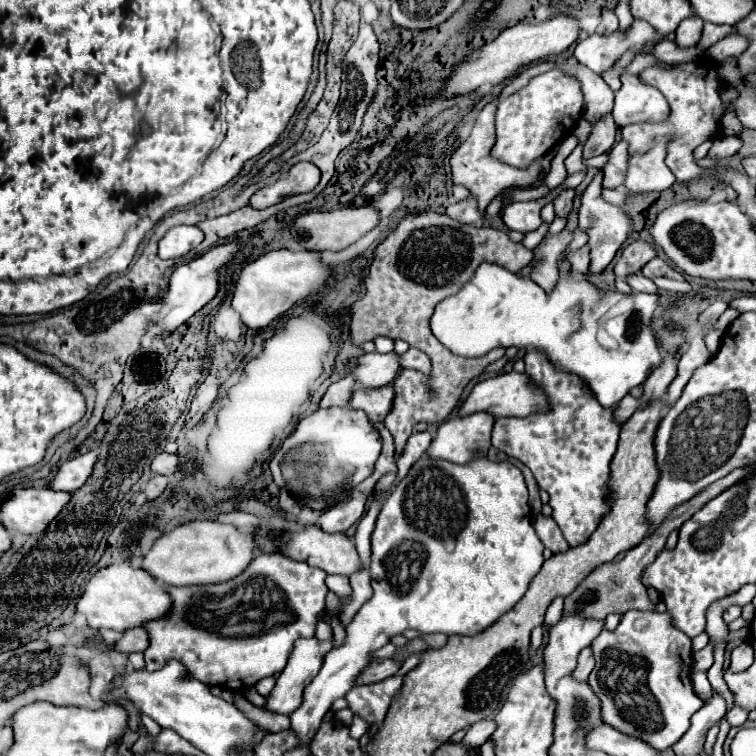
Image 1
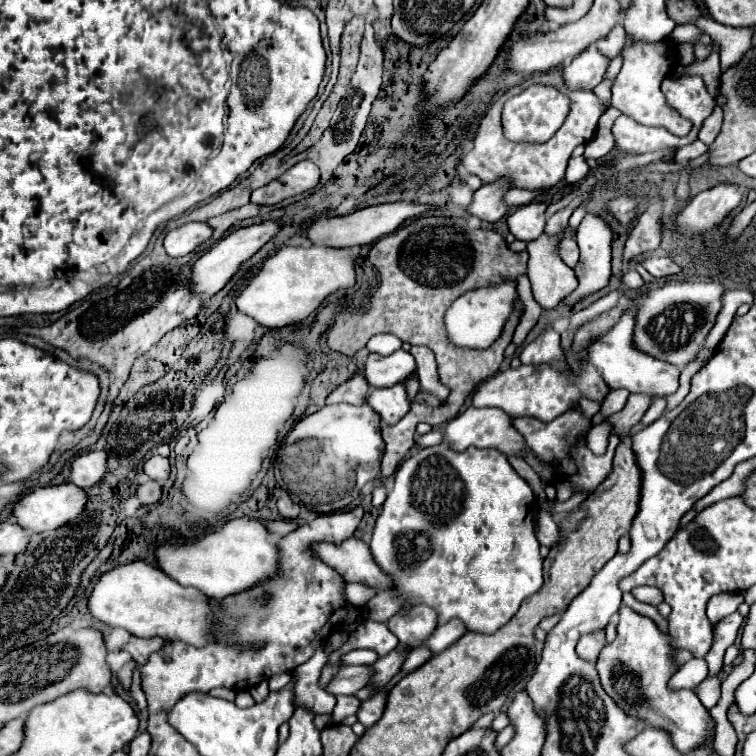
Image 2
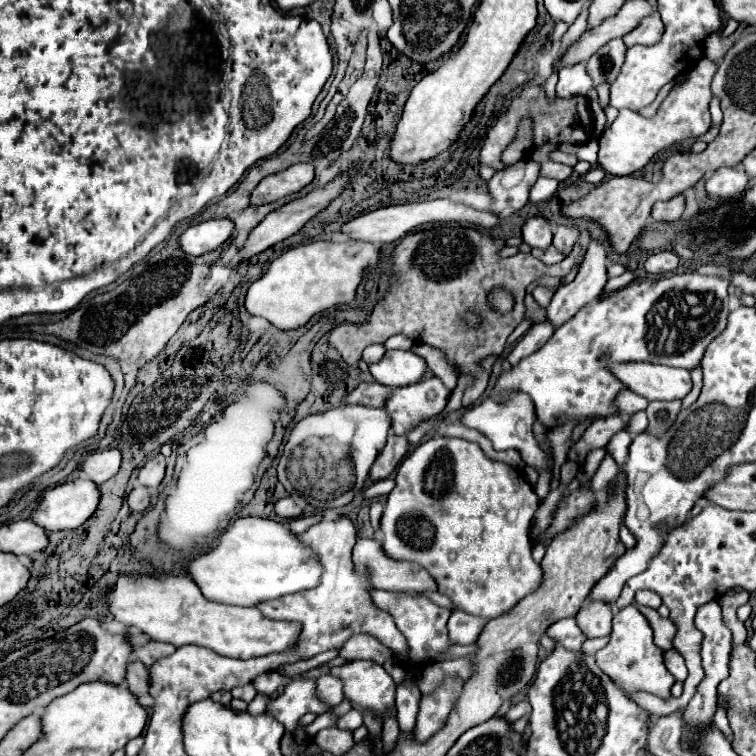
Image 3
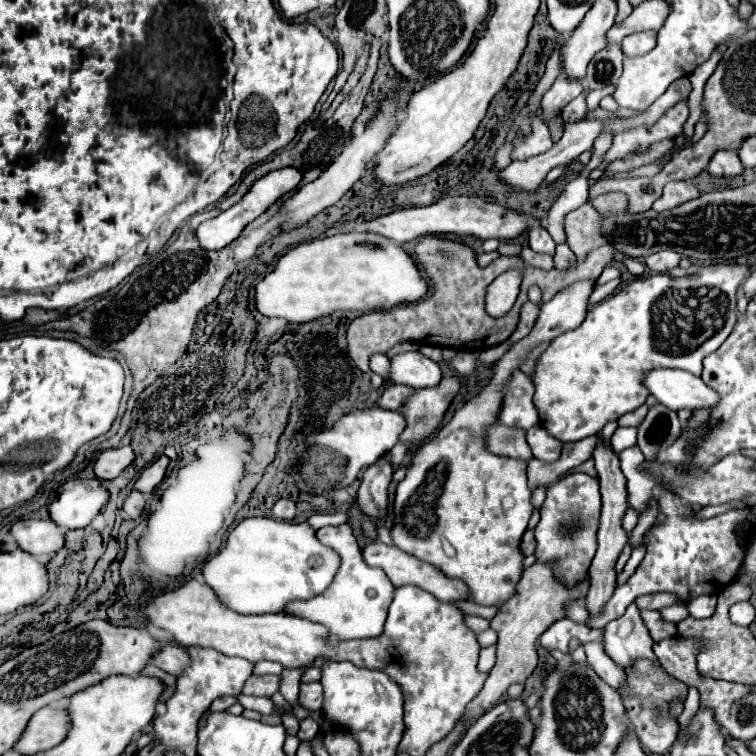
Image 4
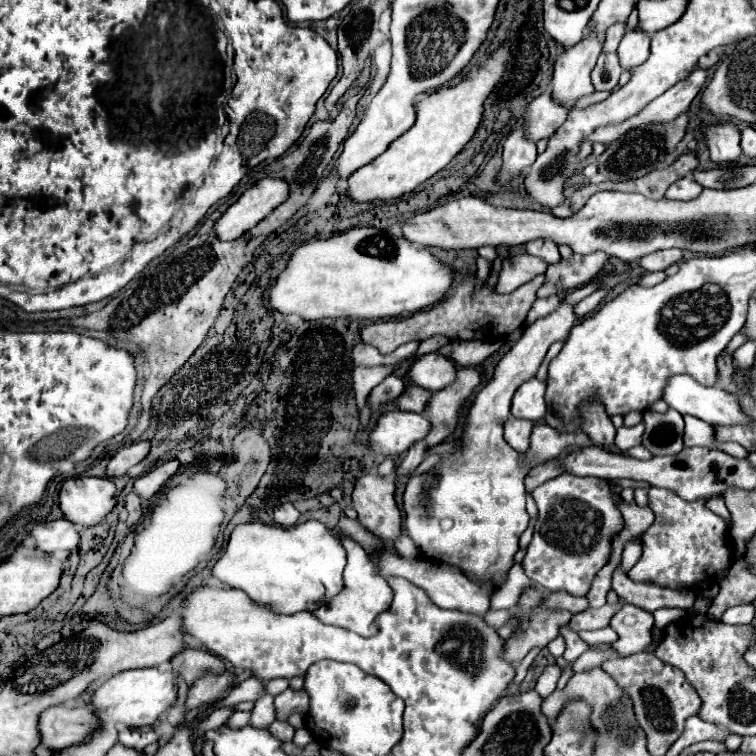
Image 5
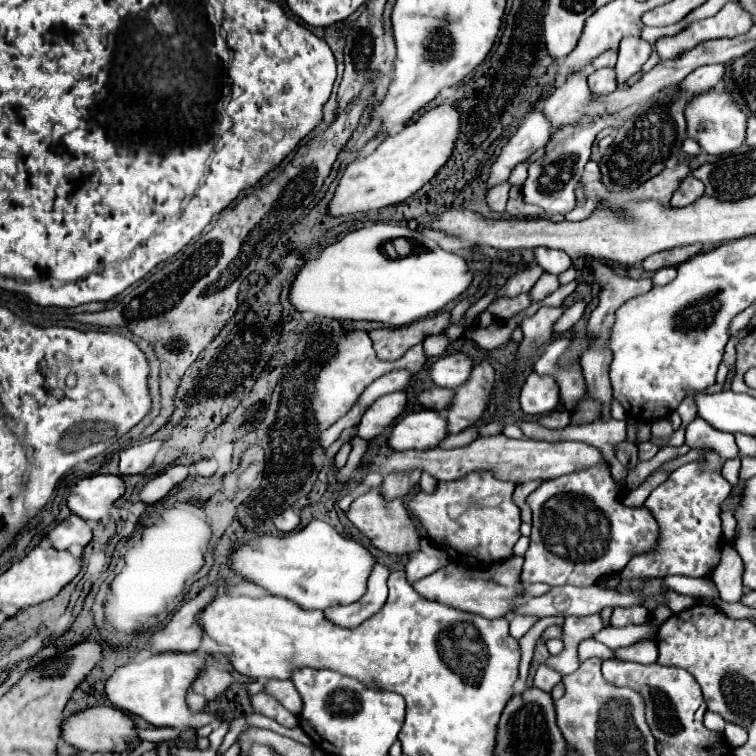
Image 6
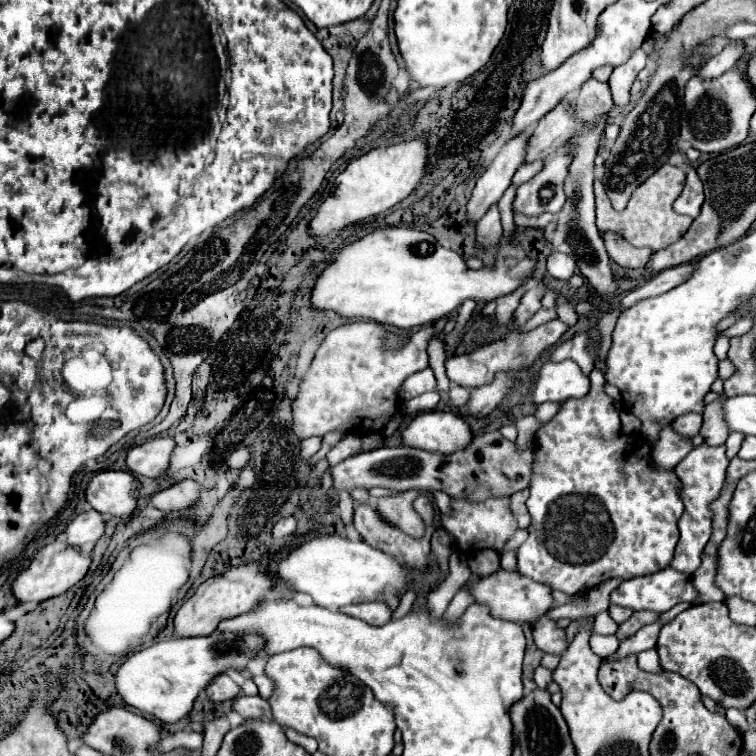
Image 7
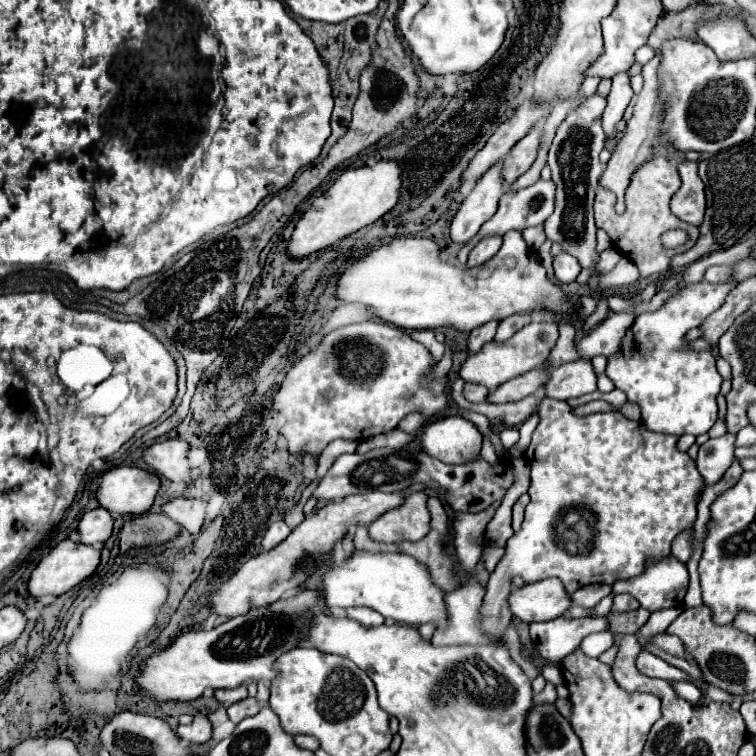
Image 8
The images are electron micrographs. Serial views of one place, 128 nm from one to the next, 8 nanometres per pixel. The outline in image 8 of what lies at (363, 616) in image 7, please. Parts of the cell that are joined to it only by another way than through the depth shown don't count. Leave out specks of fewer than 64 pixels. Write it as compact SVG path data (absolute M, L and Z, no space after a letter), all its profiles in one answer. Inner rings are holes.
M348 608L346 614L348 614L348 618L360 622L366 628L374 628L374 626L384 624L384 618L378 612L372 612L372 608Z

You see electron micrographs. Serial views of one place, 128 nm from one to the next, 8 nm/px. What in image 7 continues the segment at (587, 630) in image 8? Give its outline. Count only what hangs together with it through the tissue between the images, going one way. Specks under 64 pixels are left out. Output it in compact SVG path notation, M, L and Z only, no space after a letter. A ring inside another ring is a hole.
M608 612L596 614L596 622L594 622L596 634L616 634L616 630L618 630L618 624L608 616ZM542 616L532 625L532 636L536 646L546 654L560 656L568 648L566 630L558 628L552 618Z

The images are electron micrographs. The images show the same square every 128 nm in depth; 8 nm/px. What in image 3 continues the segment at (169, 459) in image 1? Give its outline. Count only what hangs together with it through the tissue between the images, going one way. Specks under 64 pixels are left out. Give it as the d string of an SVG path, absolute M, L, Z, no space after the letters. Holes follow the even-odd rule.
M162 454L154 456L152 460L146 462L146 466L140 468L138 472L138 482L146 488L158 488L166 470L166 458Z

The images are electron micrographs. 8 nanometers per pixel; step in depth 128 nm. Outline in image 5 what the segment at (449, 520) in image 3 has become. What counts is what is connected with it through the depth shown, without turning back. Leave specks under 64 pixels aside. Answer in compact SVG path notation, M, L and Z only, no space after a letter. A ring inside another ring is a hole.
M562 302L556 312L526 326L522 338L498 362L492 380L476 394L474 404L466 414L462 450L442 458L430 472L408 480L404 492L406 534L424 552L424 556L458 566L478 584L500 588L502 582L506 582L506 574L512 568L514 554L518 552L518 538L530 520L524 506L524 476L528 470L540 462L544 464L554 456L560 456L572 444L593 445L582 430L560 436L552 426L536 423L531 433L526 466L520 466L520 454L512 450L502 436L504 423L511 415L511 401L516 388L536 376L548 348L558 340L566 340L574 322L574 308Z

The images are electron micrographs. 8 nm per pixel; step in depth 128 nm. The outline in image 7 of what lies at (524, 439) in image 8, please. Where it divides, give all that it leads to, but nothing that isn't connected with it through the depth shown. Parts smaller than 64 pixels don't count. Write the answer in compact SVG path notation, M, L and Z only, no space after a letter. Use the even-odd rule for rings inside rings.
M540 404L538 410L534 412L534 418L544 424L544 422L548 422L550 418L554 418L554 414L558 412L558 408L560 408L560 404Z

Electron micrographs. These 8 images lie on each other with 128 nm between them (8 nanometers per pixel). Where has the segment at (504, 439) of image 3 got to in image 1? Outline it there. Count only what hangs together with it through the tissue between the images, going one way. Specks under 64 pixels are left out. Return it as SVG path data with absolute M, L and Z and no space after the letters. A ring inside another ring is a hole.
M474 412L468 416L452 416L440 424L436 438L428 448L428 456L464 464L478 456L486 456L494 426L492 414Z

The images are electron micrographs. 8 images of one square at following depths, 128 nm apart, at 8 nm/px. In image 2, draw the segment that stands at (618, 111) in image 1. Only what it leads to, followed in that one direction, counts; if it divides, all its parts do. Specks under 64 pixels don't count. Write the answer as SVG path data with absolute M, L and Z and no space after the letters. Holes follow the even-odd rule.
M662 40L658 44L630 44L622 52L622 70L612 84L610 106L618 108L626 116L632 116L640 124L662 126L676 136L686 136L692 128L692 122L682 118L676 110L672 110L666 104L664 94L660 90L662 80L668 78L676 66L678 66L678 52L676 52L676 44L670 40Z

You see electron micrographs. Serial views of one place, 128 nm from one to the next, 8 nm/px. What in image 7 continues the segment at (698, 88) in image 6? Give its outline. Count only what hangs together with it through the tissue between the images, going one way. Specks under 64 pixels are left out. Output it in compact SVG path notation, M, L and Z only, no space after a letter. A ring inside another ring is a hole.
M730 40L728 46L724 46L724 50L720 54L710 58L698 74L702 74L704 78L716 78L716 76L724 74L728 68L734 68L734 64L742 56L744 56L744 42L742 40Z

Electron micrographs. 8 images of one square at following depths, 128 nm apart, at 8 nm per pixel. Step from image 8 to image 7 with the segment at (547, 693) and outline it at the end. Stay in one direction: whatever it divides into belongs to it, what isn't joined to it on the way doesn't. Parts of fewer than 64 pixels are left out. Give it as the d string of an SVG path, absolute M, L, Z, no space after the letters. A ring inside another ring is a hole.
M538 666L536 672L534 672L534 682L538 684L540 690L548 690L548 684L552 682L552 674L550 674L550 670Z

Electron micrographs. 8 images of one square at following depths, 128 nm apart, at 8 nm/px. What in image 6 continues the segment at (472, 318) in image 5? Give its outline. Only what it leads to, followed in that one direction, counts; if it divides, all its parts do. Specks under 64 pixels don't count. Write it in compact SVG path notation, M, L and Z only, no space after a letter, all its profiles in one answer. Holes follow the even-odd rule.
M524 294L524 296L516 296L516 298L498 298L496 302L492 302L488 306L488 312L494 314L498 320L508 320L528 306L530 306L530 300L528 300L528 294ZM440 312L432 318L424 318L408 326L372 330L370 336L380 360L396 360L404 356L404 352L410 346L418 344L426 334L440 334L444 328L448 328L448 324L450 324L450 314Z

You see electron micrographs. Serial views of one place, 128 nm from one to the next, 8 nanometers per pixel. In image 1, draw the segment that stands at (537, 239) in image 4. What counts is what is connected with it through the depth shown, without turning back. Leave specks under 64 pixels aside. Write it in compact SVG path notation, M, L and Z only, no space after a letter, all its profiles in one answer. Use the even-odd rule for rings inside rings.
M580 174L568 175L565 181L556 187L550 194L532 202L508 202L502 210L502 216L504 216L504 222L510 230L516 230L516 232L522 232L522 234L528 234L532 230L536 230L540 224L542 224L542 218L540 218L540 210L546 206L546 204L553 202L553 200L565 189L575 189L584 178Z

